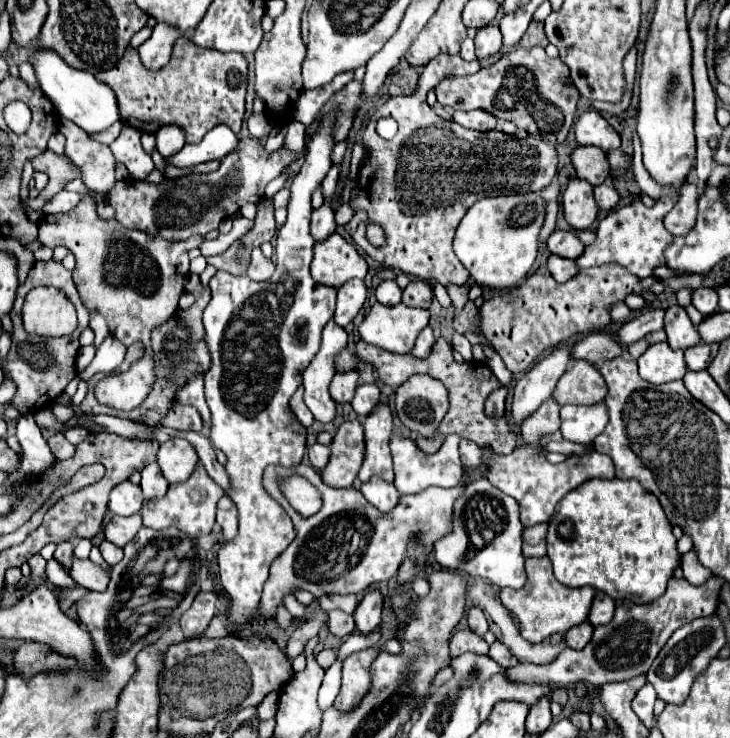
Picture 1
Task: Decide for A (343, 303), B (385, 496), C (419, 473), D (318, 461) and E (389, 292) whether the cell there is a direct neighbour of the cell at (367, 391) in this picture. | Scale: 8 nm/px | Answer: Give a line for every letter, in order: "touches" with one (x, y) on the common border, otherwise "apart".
A: apart
B: apart
C: apart
D: apart
E: apart

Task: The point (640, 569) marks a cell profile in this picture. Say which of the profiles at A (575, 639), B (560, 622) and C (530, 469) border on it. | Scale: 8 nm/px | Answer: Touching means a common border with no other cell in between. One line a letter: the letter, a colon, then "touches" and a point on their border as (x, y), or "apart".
A: apart
B: touches (563, 583)
C: touches (576, 488)

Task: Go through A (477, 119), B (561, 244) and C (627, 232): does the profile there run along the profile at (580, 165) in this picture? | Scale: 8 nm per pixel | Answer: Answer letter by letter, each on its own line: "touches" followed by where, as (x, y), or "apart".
A: apart
B: apart
C: apart

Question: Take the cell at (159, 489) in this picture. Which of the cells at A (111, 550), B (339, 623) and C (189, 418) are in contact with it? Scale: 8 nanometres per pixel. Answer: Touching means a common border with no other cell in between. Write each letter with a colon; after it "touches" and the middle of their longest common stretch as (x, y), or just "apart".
A: apart
B: apart
C: apart

